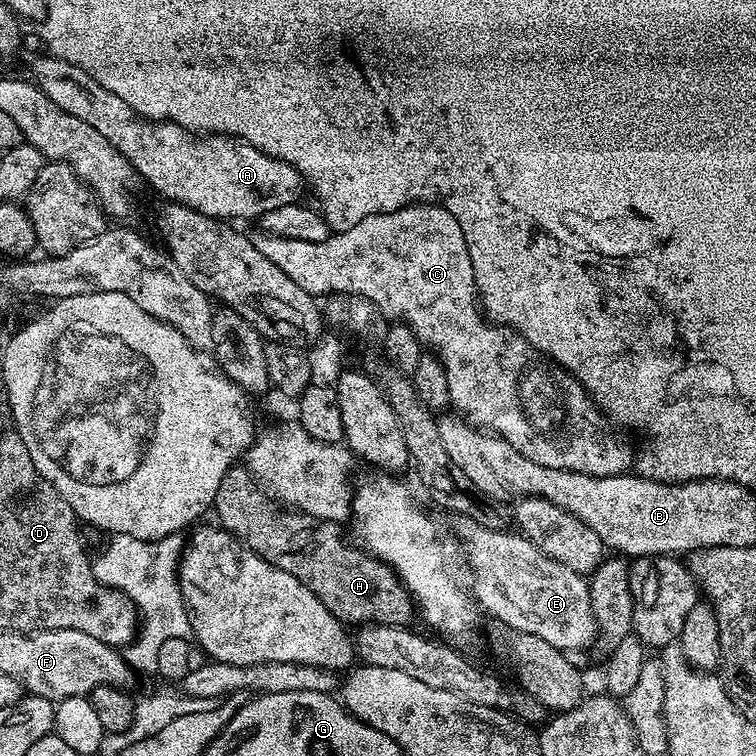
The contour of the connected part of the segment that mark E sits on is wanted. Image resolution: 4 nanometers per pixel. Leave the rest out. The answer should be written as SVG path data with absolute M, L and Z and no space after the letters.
M453 515L451 519L452 532L460 539L464 560L472 571L471 595L481 609L484 607L493 616L493 621L534 634L561 650L593 643L596 619L590 606L588 580L581 573L554 562L554 558L546 558L519 531L487 528L473 516Z

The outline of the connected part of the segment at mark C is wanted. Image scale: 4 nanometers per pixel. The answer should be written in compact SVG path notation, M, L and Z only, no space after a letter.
M443 203L407 204L406 207L393 212L374 214L370 218L362 218L362 222L358 222L358 226L350 226L350 230L332 232L322 242L298 242L298 238L278 238L260 234L260 237L255 237L254 243L259 253L265 258L270 258L270 262L274 262L274 266L278 266L278 270L282 270L286 278L293 280L297 286L302 286L302 290L306 290L311 296L317 298L325 294L361 296L369 300L389 321L410 326L410 330L419 338L421 345L431 350L444 367L446 386L450 386L451 407L468 423L475 424L477 428L487 430L492 435L501 436L503 440L510 442L510 446L514 446L518 454L530 458L530 462L538 462L538 466L550 466L554 470L581 472L587 476L623 476L631 469L628 468L631 464L633 467L634 452L632 456L631 442L615 432L617 429L613 427L608 417L593 404L588 391L560 364L553 364L547 356L541 356L539 350L530 346L530 342L526 342L526 338L520 333L512 331L511 328L493 324L486 319L480 306L480 297L476 295L476 279L470 262L470 254L466 250L466 238L462 234L462 226L458 226L454 214L450 214L450 210L446 210Z

